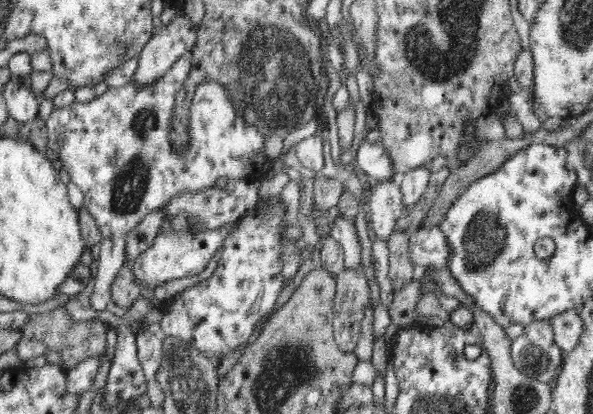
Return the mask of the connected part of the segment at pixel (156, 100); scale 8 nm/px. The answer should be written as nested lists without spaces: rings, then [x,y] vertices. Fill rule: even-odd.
[[[192,51],[185,52],[162,78],[148,86],[139,86],[132,80],[118,88],[108,87],[102,96],[87,103],[75,100],[70,106],[64,106],[60,110],[53,109],[47,120],[50,152],[56,154],[72,183],[83,192],[83,206],[95,218],[102,234],[94,292],[90,296],[90,307],[94,311],[107,310],[106,306],[111,301],[112,283],[125,264],[126,238],[146,214],[162,209],[172,196],[212,187],[224,176],[229,180],[252,178],[259,181],[272,171],[273,161],[264,157],[266,137],[258,129],[248,125],[242,117],[238,117],[232,99],[228,97],[223,85],[215,80],[202,81],[192,98],[189,116],[192,137],[190,150],[184,154],[174,151],[168,136],[170,118],[176,96],[190,74],[192,58]]]

